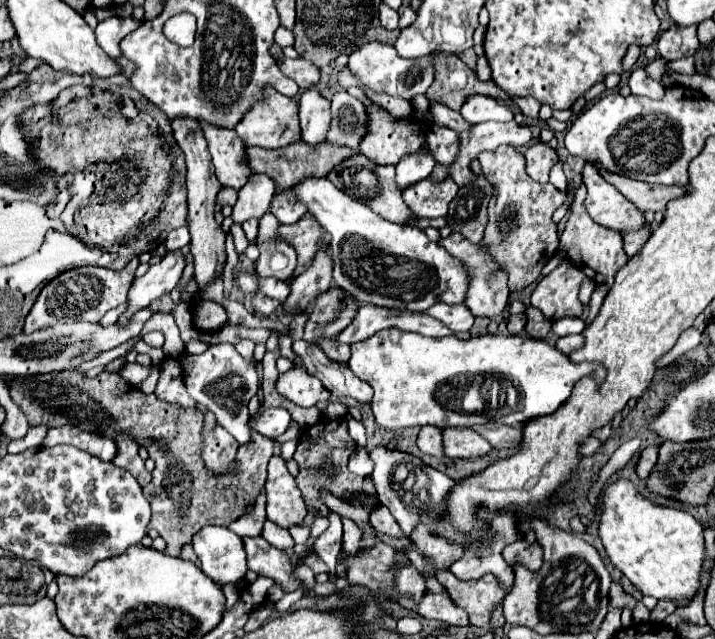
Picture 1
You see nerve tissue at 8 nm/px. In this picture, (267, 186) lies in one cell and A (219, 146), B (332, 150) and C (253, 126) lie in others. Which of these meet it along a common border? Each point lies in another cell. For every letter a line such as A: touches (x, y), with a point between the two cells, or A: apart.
A: touches (246, 183)
B: touches (268, 176)
C: apart

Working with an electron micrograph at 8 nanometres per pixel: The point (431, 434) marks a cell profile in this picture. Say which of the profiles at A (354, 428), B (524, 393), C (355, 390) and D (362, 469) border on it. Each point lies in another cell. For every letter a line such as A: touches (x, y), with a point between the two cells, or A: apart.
A: apart
B: touches (430, 424)
C: apart
D: apart

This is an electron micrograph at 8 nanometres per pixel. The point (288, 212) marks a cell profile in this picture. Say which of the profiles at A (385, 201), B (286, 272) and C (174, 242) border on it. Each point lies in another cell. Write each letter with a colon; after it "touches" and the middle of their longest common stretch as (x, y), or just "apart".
A: apart
B: touches (275, 216)
C: apart

